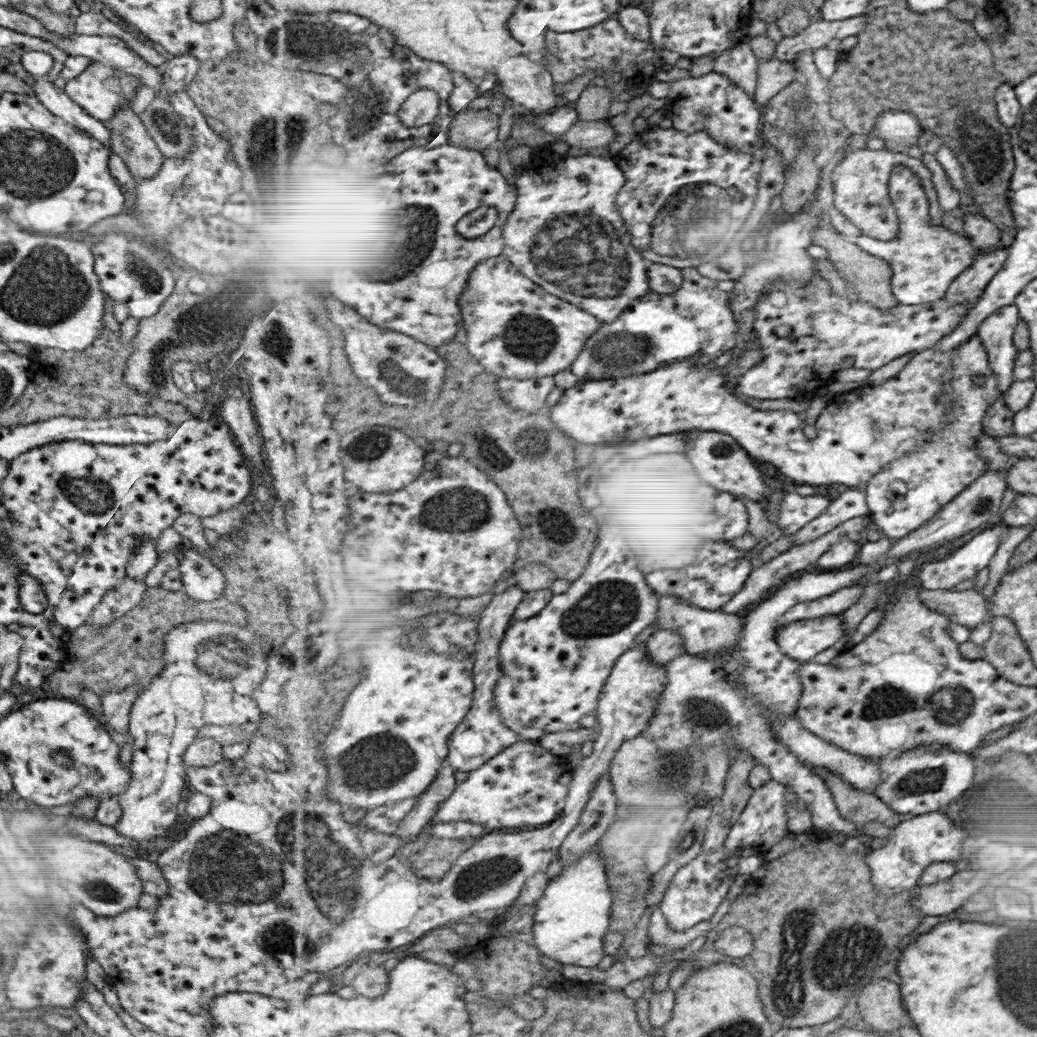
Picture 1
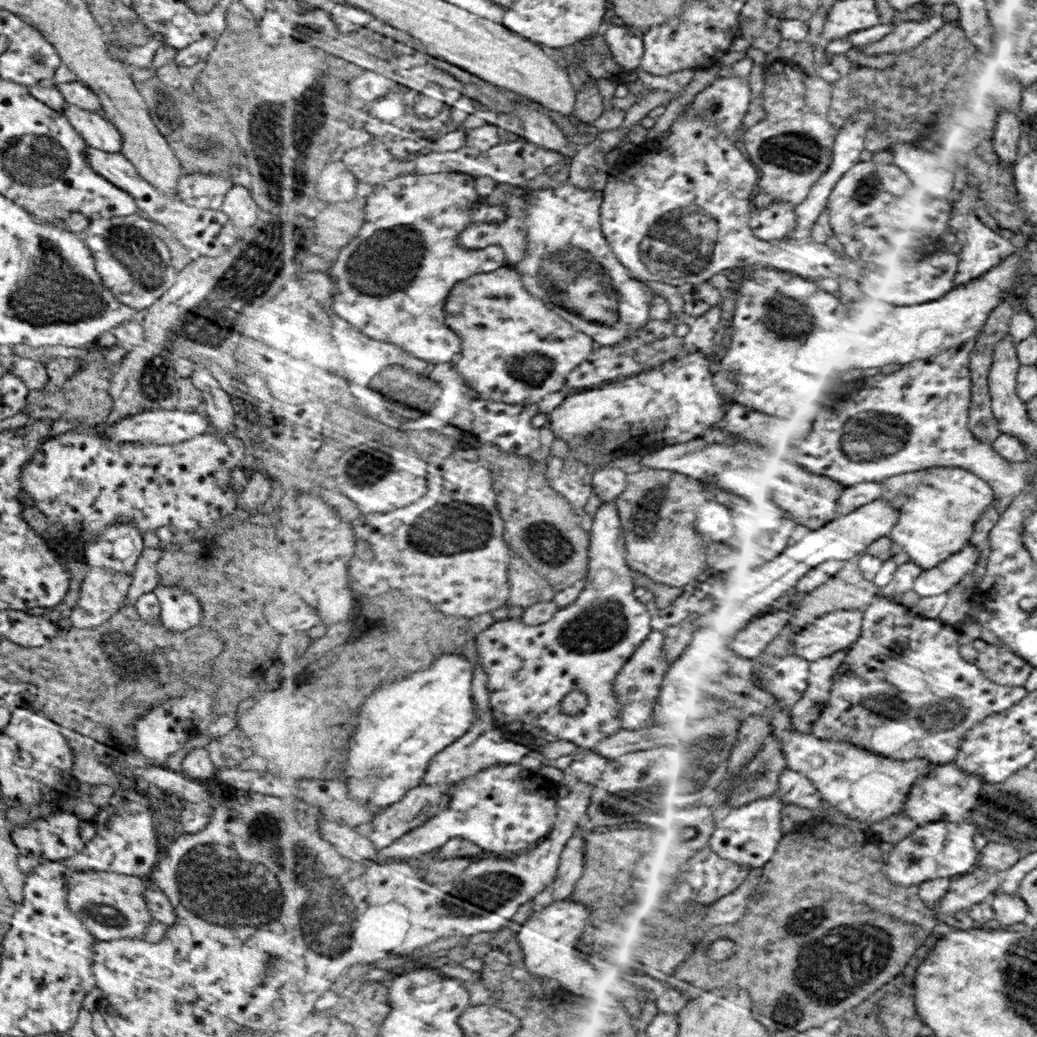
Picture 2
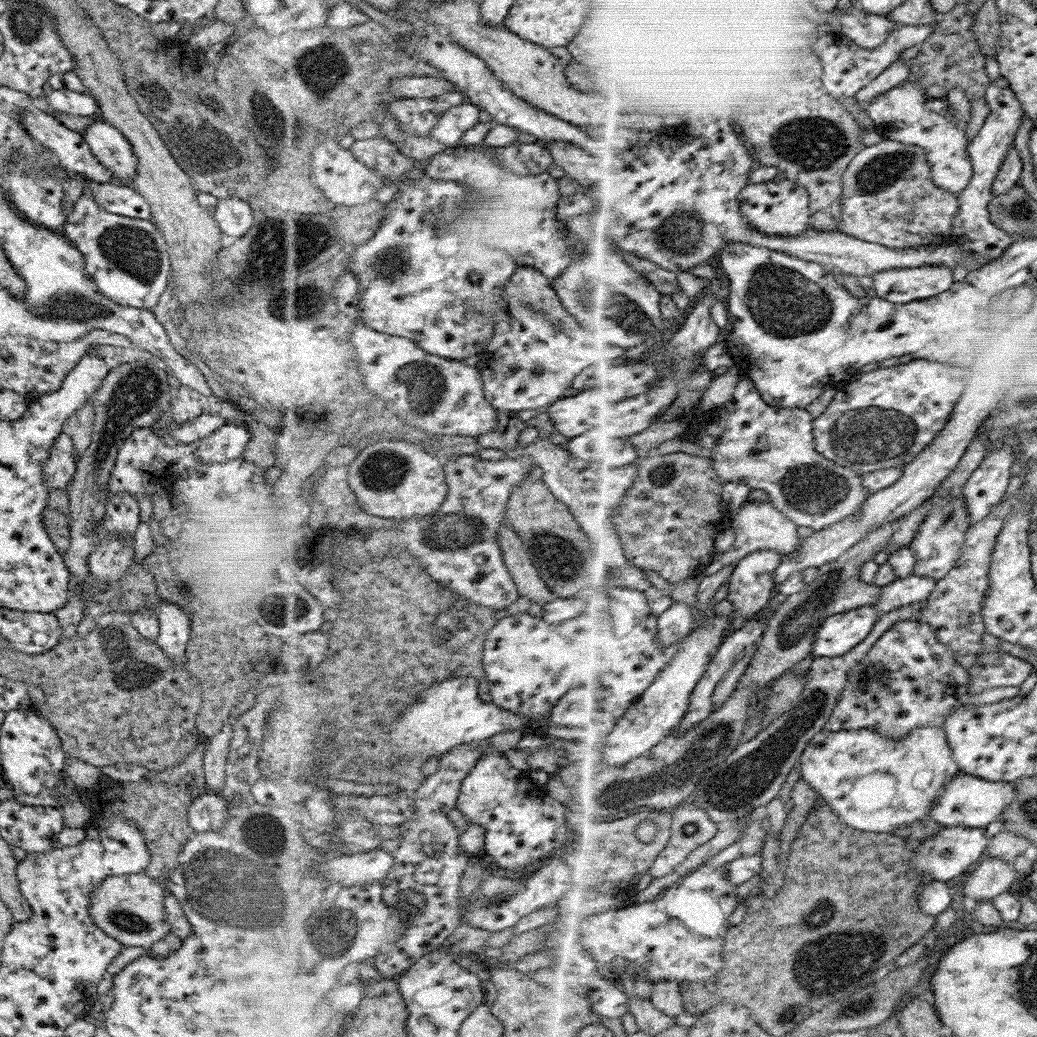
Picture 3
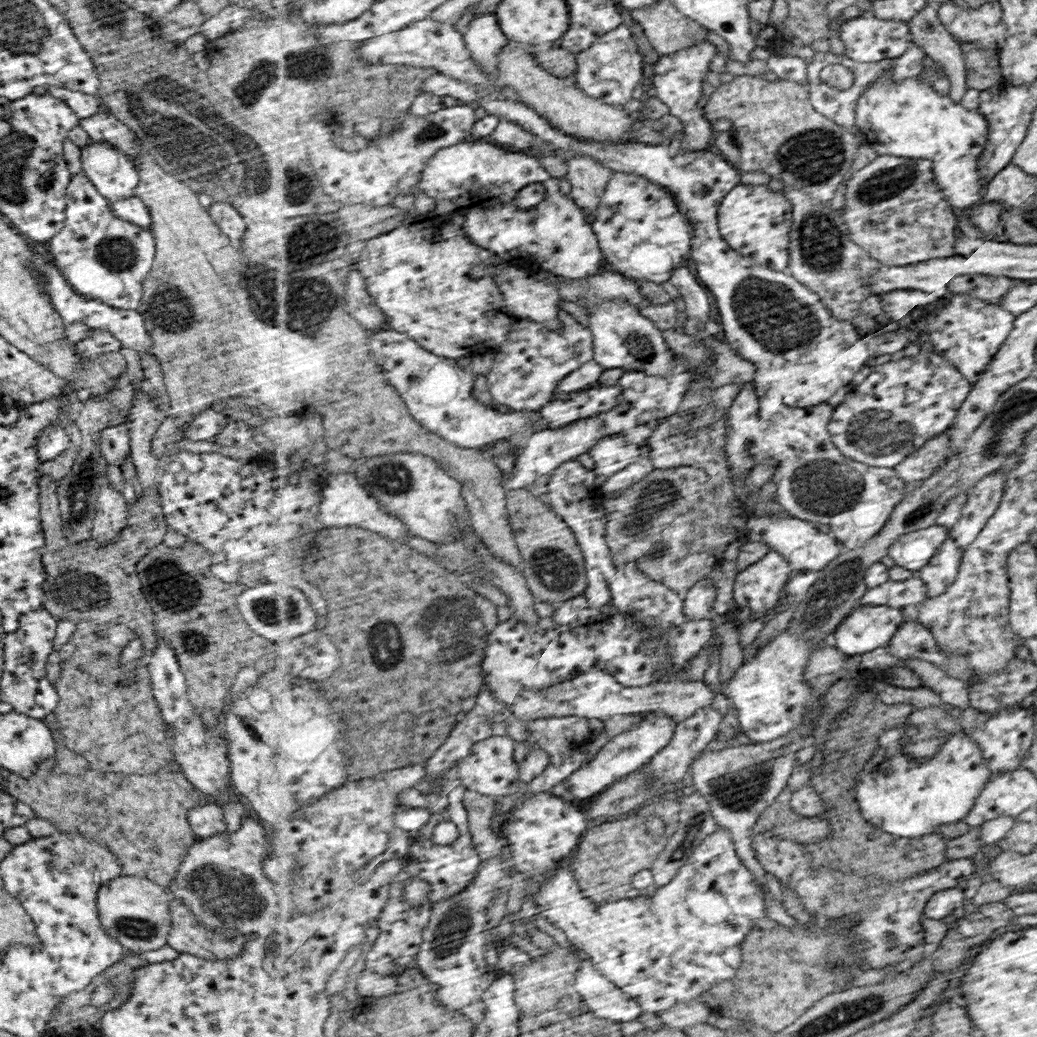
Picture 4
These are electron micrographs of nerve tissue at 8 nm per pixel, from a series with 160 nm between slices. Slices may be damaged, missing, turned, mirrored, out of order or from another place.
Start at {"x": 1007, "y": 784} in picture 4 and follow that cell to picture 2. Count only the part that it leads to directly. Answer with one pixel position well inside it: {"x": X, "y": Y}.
{"x": 945, "y": 794}

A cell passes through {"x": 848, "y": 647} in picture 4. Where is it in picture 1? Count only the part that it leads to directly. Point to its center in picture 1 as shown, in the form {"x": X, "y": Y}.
{"x": 804, "y": 640}

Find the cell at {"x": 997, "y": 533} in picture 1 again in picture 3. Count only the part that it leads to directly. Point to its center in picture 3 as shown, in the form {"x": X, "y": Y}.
{"x": 902, "y": 593}

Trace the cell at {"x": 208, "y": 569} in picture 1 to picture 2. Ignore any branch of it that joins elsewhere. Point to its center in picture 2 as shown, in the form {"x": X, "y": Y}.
{"x": 179, "y": 610}

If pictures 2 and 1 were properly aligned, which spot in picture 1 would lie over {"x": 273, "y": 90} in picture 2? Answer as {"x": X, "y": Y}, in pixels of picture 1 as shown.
{"x": 266, "y": 95}

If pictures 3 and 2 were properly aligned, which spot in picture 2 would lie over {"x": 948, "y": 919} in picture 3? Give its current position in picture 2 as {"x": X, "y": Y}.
{"x": 950, "y": 920}

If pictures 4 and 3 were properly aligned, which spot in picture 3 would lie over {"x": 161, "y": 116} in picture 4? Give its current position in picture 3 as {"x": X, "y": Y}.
{"x": 170, "y": 114}

